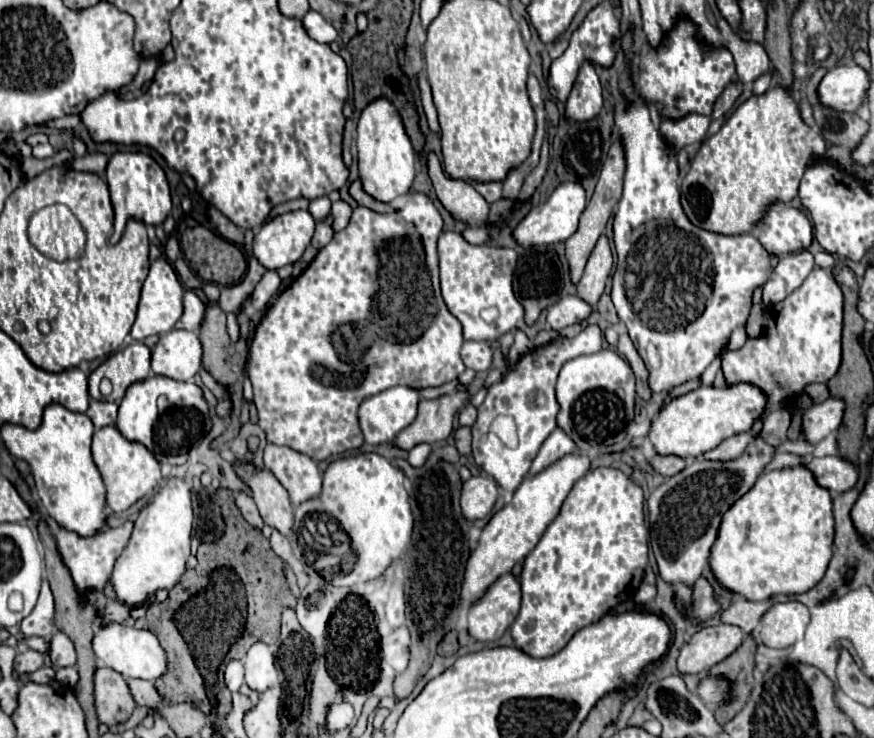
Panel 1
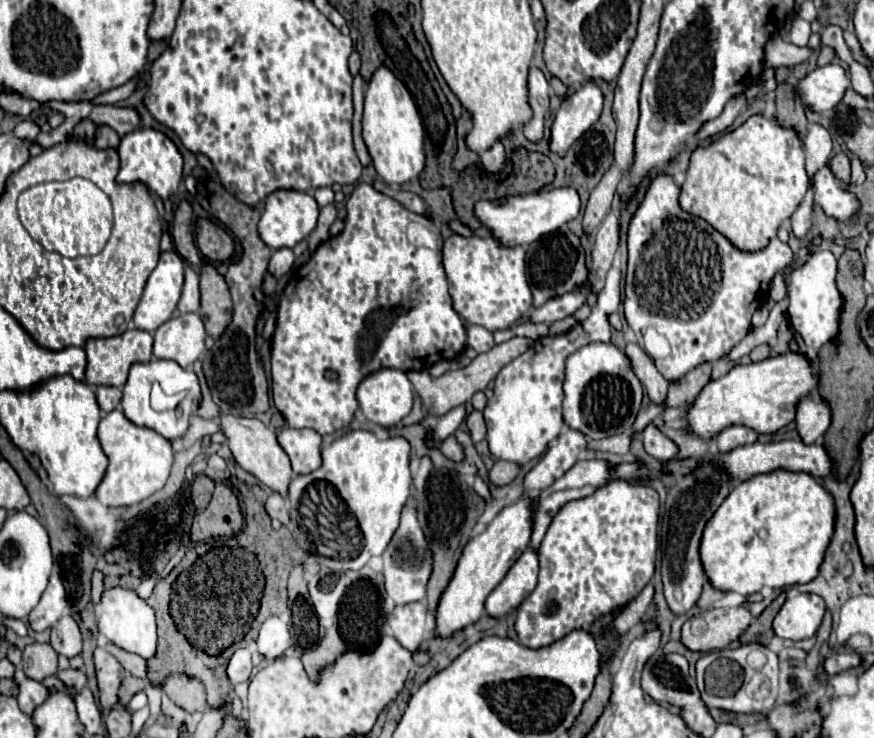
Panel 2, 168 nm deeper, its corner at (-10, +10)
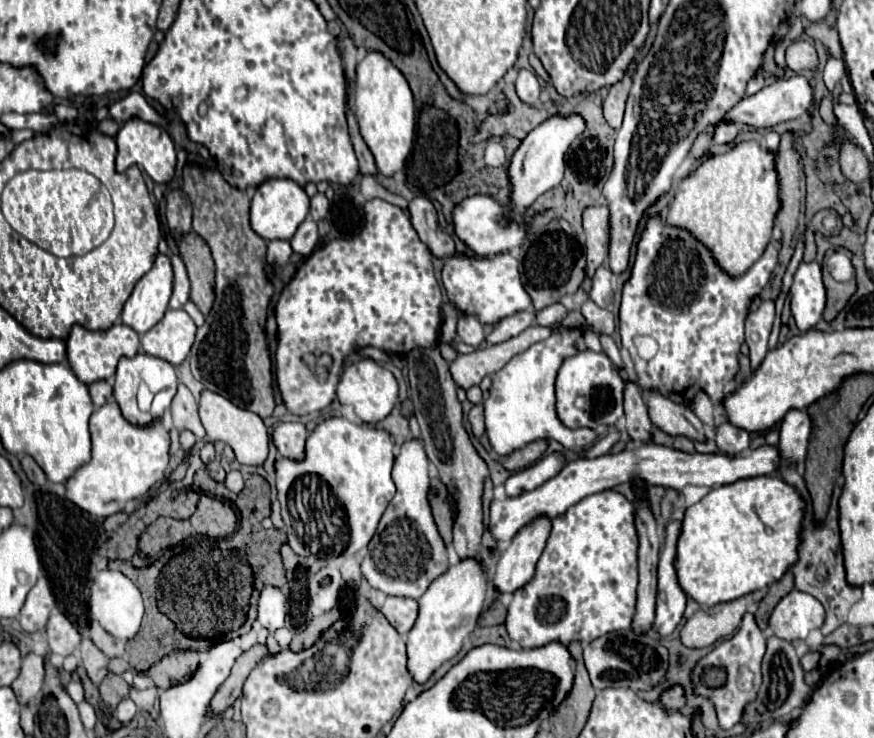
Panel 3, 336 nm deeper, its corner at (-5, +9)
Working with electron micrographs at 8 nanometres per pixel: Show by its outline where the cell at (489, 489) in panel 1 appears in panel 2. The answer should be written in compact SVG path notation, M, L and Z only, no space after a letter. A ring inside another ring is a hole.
M498 460L494 464L494 468L488 472L488 480L494 484L494 486L508 486L516 474L518 474L518 466L512 464L512 462L506 462L506 460Z

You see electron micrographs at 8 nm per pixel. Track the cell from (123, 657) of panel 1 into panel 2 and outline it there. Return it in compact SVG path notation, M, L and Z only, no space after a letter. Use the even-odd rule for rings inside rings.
M120 586L112 590L104 590L102 602L96 606L96 618L98 618L98 630L108 642L120 646L126 652L138 654L146 660L156 656L156 650L158 650L156 618L154 618L152 608L146 604L146 600L138 598L136 592L124 590Z

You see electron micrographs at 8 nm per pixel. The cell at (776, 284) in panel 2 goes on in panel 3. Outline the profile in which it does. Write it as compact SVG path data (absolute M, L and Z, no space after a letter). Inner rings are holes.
M772 300L762 302L757 311L751 312L745 321L745 342L749 345L751 369L755 371L765 353L768 352L768 340L775 321L775 303Z

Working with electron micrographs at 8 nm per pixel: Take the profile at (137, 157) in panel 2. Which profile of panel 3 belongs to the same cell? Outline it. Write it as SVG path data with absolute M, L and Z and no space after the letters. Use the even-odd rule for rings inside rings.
M129 119L121 125L117 137L117 171L125 171L131 165L139 165L155 183L169 183L175 173L175 145L169 133L153 123L147 123L143 119Z

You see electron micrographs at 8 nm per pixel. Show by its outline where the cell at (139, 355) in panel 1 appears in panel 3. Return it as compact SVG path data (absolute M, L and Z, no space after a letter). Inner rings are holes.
M115 323L105 331L89 331L81 325L73 325L69 337L65 339L65 345L67 345L69 367L85 385L89 385L113 377L117 361L121 357L133 357L139 351L139 335L123 323Z

